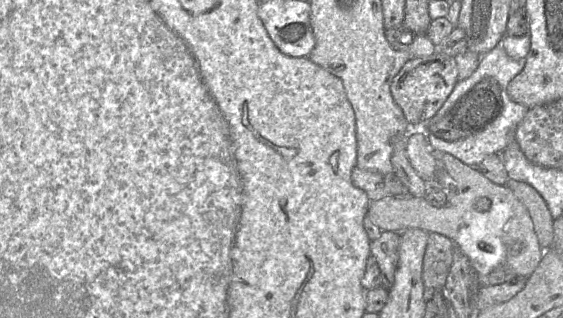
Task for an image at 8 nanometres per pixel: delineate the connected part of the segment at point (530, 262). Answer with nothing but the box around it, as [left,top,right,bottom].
[368,151,544,278]

